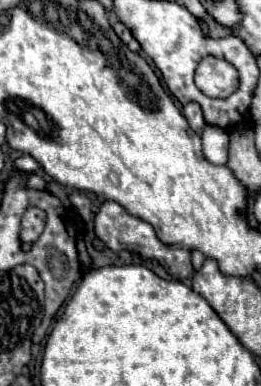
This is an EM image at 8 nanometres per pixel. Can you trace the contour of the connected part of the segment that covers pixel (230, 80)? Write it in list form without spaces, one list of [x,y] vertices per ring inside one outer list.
[[[207,56],[195,72],[197,88],[211,98],[227,98],[239,84],[235,68],[227,60]]]

